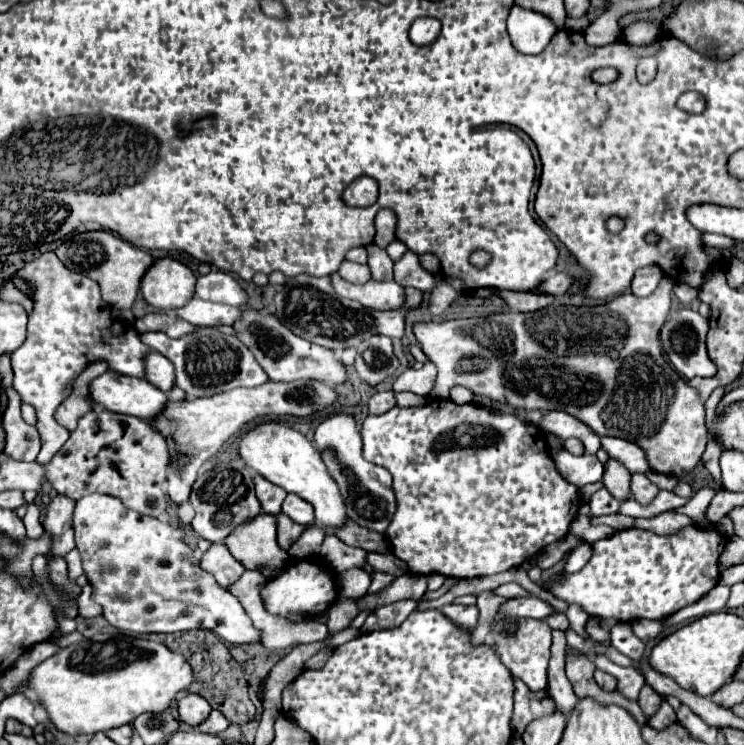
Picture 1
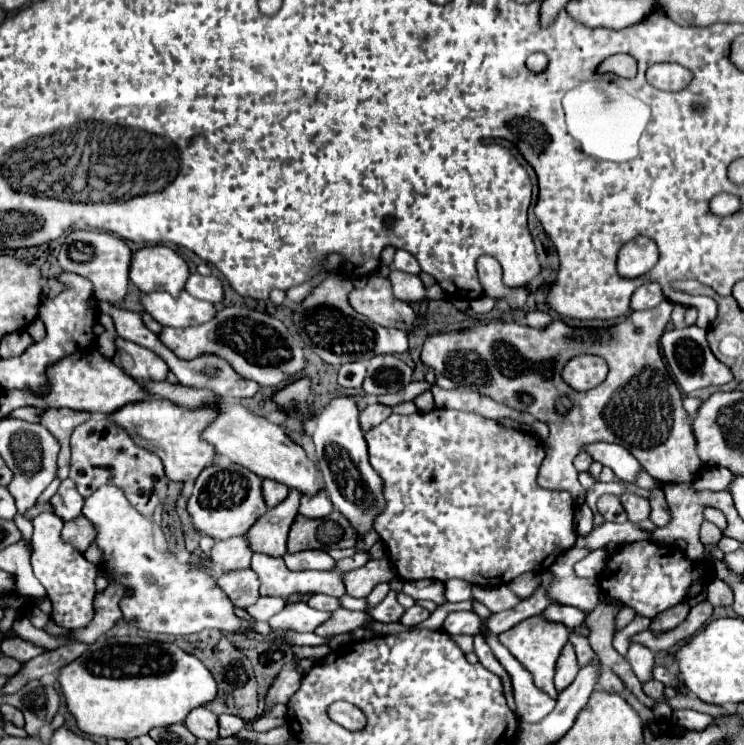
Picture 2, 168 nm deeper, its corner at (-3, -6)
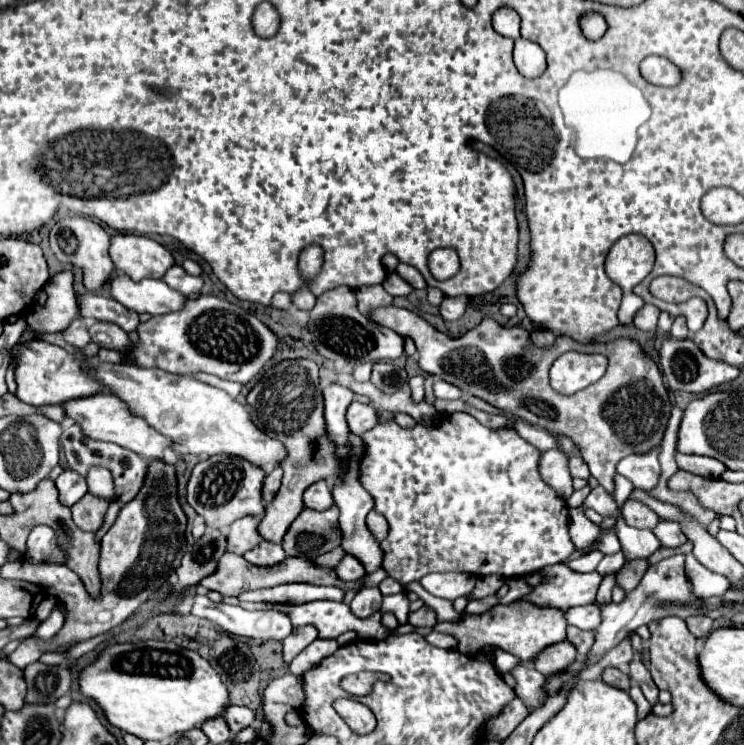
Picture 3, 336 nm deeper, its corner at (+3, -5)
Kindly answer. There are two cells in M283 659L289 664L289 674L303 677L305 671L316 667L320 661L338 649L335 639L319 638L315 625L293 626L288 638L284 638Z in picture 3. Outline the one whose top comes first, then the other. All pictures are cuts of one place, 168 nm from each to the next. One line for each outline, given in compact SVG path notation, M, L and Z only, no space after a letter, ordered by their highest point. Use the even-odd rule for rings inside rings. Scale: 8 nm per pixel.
M315 625L293 626L289 637L281 641L283 644L283 659L286 664L290 664L292 659L296 657L296 654L301 653L307 645L310 645L317 638L319 638L319 632Z
M317 638L307 645L301 653L296 654L289 664L289 674L303 677L305 671L316 667L320 661L332 655L338 649L338 642L335 639Z

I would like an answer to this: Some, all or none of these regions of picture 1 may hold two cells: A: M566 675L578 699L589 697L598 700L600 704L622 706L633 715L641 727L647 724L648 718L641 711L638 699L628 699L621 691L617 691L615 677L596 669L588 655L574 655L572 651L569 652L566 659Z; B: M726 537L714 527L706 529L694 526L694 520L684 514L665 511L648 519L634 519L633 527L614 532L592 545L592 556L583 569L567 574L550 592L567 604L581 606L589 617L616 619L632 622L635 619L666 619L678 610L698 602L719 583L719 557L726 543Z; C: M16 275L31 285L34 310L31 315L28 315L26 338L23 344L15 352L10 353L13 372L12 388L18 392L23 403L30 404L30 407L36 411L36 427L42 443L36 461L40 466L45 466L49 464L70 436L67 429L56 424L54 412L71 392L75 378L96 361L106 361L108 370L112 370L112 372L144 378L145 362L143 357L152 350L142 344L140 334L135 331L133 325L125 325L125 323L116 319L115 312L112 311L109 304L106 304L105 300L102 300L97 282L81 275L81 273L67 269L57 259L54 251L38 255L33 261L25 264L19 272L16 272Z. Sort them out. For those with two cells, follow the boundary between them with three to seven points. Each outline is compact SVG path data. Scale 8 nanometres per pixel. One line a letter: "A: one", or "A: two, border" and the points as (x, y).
A: two, border (595, 668), (593, 678), (596, 682), (607, 690), (615, 690)
B: two, border (693, 525), (687, 525), (677, 533), (666, 535), (633, 527)
C: one

